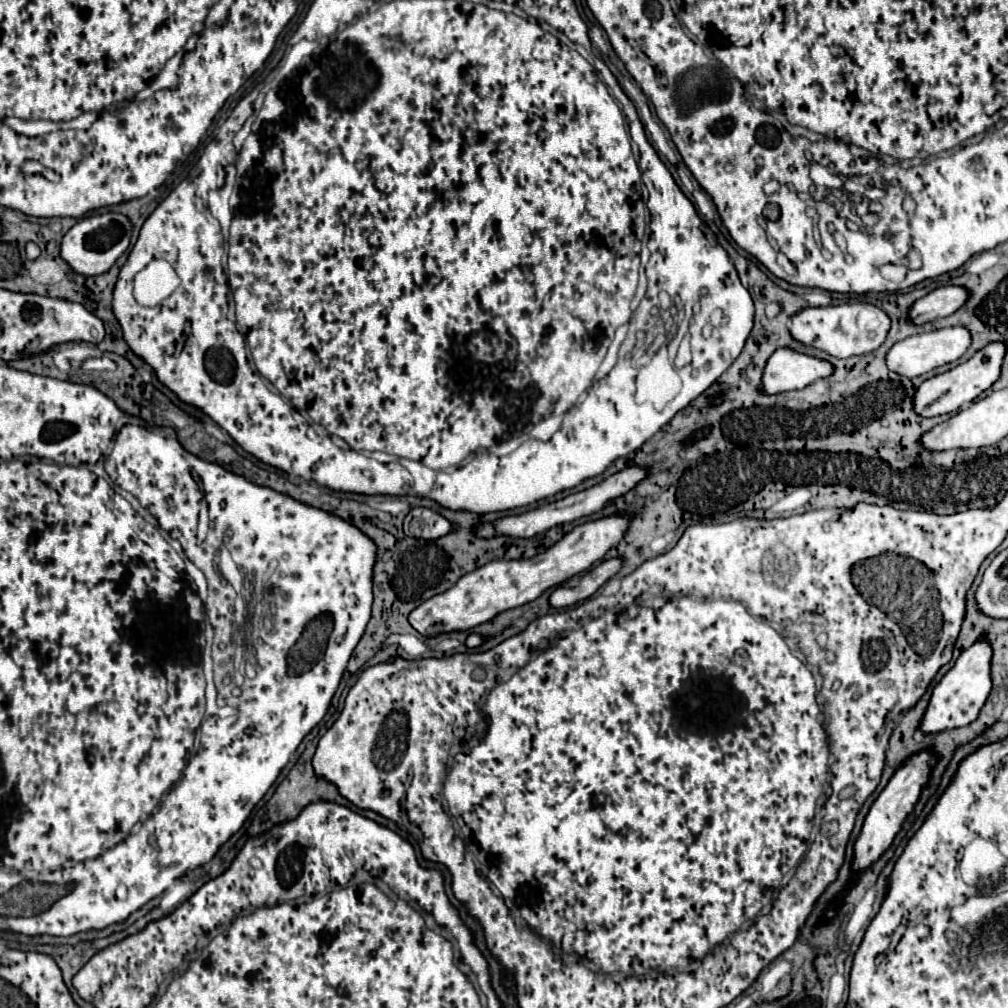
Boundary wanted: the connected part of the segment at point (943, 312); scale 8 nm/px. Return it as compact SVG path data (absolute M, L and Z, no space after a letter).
M947 285L947 287L937 287L909 309L909 319L915 323L927 323L935 321L939 317L953 315L957 309L961 309L969 299L969 291L959 285Z

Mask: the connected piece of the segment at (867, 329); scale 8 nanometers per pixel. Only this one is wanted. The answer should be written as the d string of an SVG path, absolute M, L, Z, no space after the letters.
M845 303L835 307L809 307L791 319L791 335L811 347L823 349L833 357L853 357L871 353L883 345L891 329L889 315L871 303Z

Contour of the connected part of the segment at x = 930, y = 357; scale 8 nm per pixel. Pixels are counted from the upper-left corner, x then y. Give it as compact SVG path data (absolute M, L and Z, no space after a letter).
M963 325L943 327L943 329L935 329L931 333L907 337L907 339L899 341L897 345L893 345L891 351L887 353L887 365L889 365L889 369L893 369L899 375L917 377L917 375L933 371L935 367L943 367L947 363L961 359L969 347L971 347L971 331L967 327L963 327Z

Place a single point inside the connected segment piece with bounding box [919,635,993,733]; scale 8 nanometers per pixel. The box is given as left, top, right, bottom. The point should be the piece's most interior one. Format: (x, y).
(956, 701)

